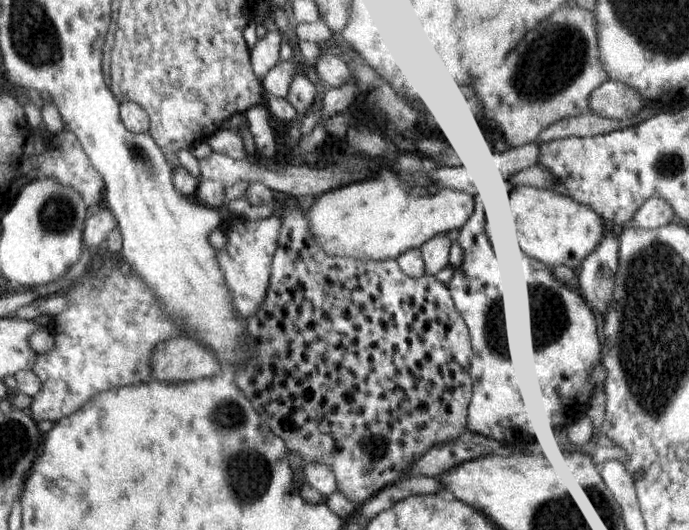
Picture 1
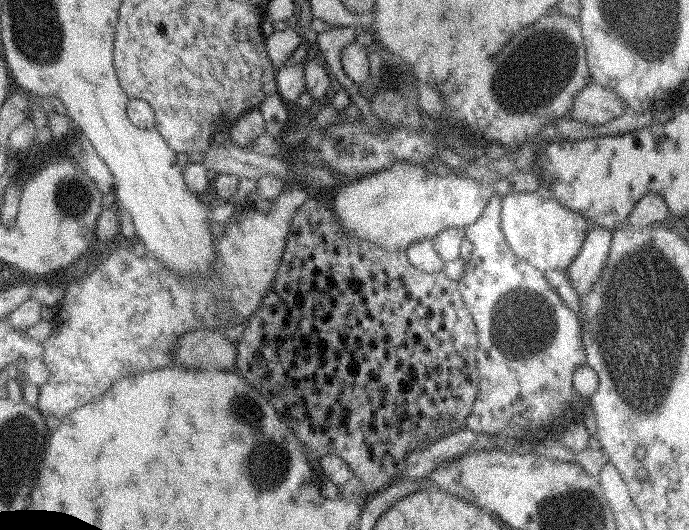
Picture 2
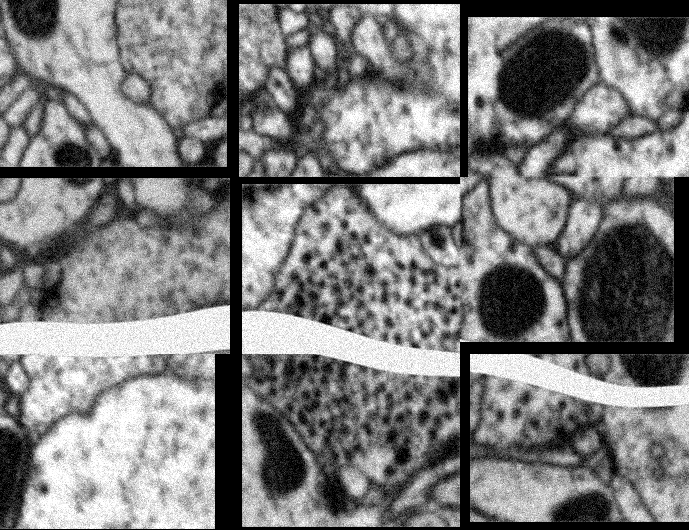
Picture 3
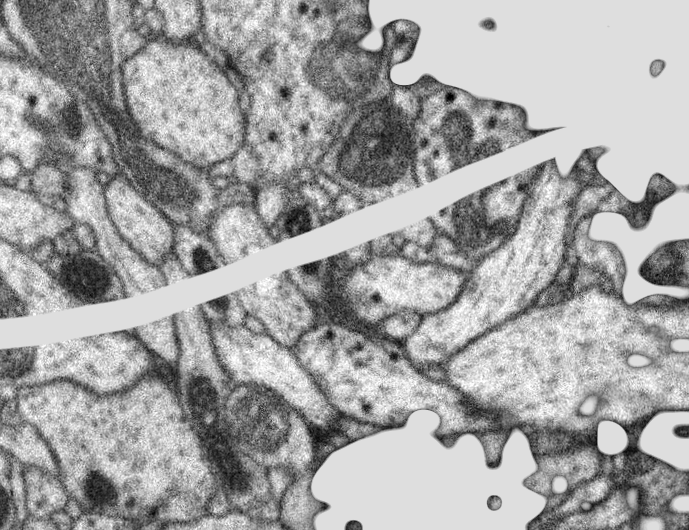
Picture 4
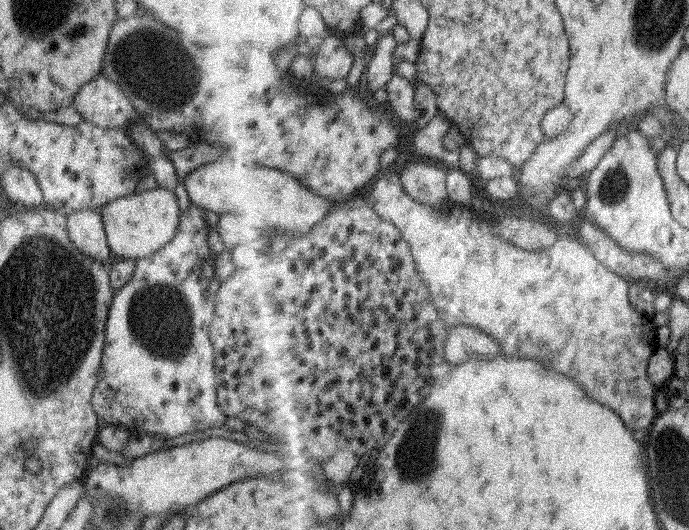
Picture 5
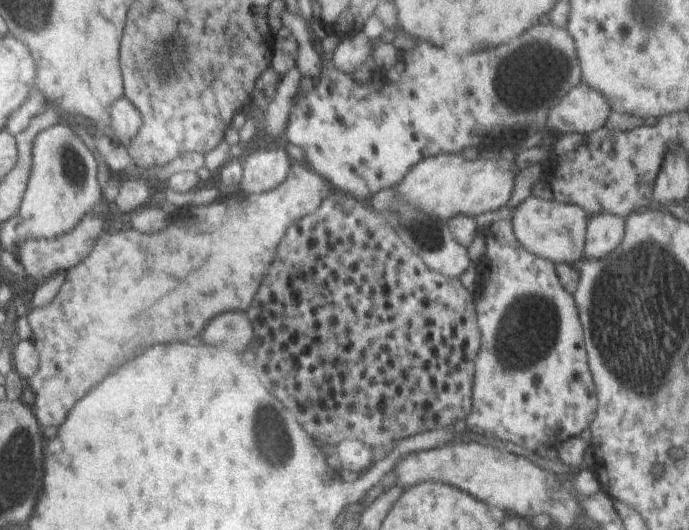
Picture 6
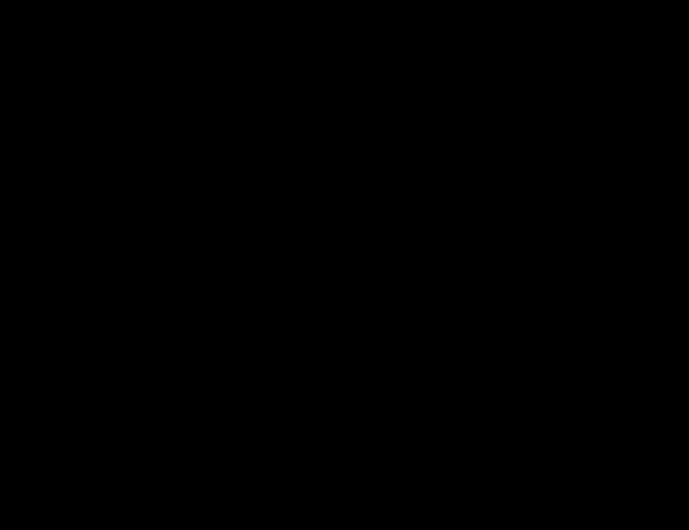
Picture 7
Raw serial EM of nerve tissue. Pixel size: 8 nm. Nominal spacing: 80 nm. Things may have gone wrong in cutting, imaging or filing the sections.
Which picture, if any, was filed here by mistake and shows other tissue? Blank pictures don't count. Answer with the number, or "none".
4

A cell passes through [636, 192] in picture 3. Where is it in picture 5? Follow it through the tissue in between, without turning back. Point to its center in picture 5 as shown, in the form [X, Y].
[16, 182]

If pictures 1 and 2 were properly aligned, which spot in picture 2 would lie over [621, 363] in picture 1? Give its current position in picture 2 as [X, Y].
[607, 369]

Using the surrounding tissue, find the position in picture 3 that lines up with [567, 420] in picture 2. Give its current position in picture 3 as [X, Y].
[577, 423]

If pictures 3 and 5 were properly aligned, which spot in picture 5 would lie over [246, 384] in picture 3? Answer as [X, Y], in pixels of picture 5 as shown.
[454, 376]

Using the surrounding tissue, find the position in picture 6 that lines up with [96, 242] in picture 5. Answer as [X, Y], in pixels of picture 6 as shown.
[591, 249]

